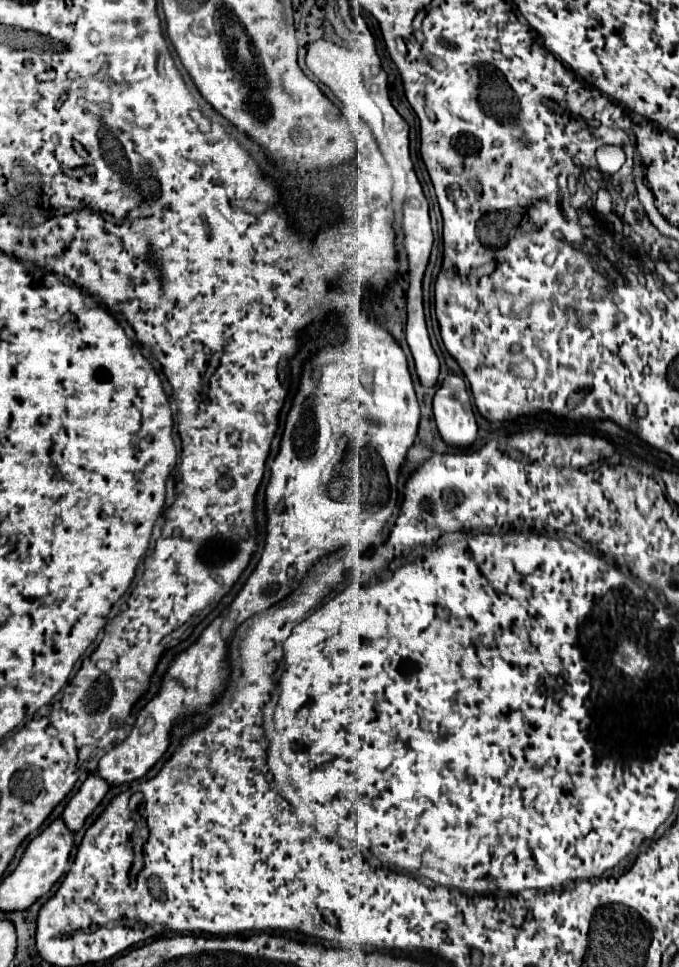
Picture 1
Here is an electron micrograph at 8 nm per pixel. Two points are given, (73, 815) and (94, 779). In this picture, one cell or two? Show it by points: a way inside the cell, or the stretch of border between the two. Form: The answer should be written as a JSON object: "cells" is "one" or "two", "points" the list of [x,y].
{"cells":"one","points":[[80,797]]}

